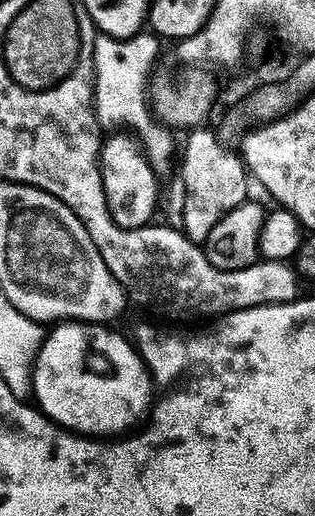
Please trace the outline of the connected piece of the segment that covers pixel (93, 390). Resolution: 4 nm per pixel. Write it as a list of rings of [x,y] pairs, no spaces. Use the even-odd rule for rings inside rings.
[[[63,321],[51,326],[42,340],[42,348],[38,350],[34,362],[32,395],[35,400],[38,398],[36,403],[42,414],[68,431],[87,437],[118,437],[137,428],[151,410],[151,372],[147,371],[137,346],[127,336],[126,340],[120,332],[113,331],[112,328],[113,326],[101,323]]]

